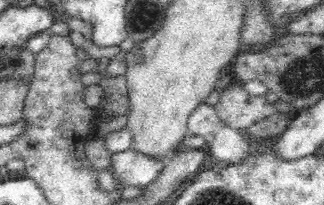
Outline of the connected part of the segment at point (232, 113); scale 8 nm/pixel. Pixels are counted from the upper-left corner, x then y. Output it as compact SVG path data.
M239 82L223 90L214 108L227 127L243 130L278 112L274 104L267 104L265 95L251 96Z

